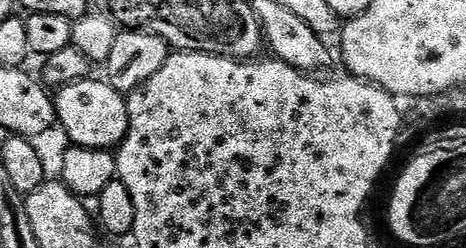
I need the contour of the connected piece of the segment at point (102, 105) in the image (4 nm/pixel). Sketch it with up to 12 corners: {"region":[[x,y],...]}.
{"region":[[103,78],[55,92],[56,117],[78,147],[119,148],[127,98]]}

